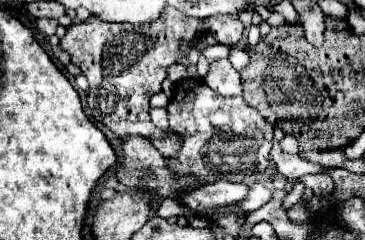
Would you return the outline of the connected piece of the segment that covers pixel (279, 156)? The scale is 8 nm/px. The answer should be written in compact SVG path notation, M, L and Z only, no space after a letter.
M274 143L274 147L272 147L272 159L274 159L274 163L276 163L276 169L278 169L290 183L294 183L298 177L302 177L302 175L306 175L306 173L324 173L324 167L322 167L322 165L312 163L312 161L304 161L304 159L300 159L298 155L284 153L278 143Z

